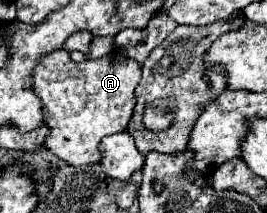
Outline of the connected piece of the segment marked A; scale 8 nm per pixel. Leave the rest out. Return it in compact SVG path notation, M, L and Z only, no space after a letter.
M64 49L50 51L32 71L34 93L42 99L44 123L48 127L46 147L70 165L94 165L102 159L98 149L102 137L124 131L134 111L134 89L140 81L140 65L112 51L94 61L76 63Z

